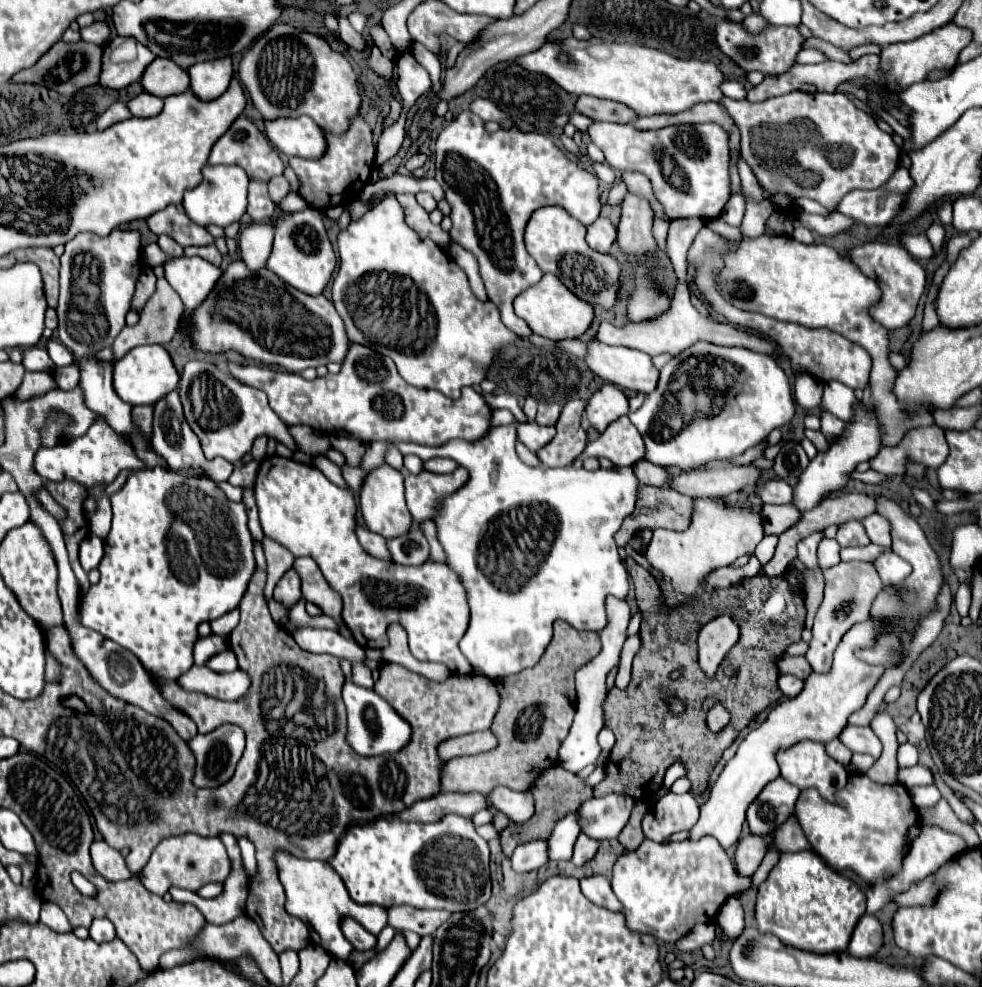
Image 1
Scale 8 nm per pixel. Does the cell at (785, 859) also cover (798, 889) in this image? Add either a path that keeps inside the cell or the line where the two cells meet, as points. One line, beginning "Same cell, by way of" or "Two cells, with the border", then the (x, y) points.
Same cell, by way of (800, 887)

